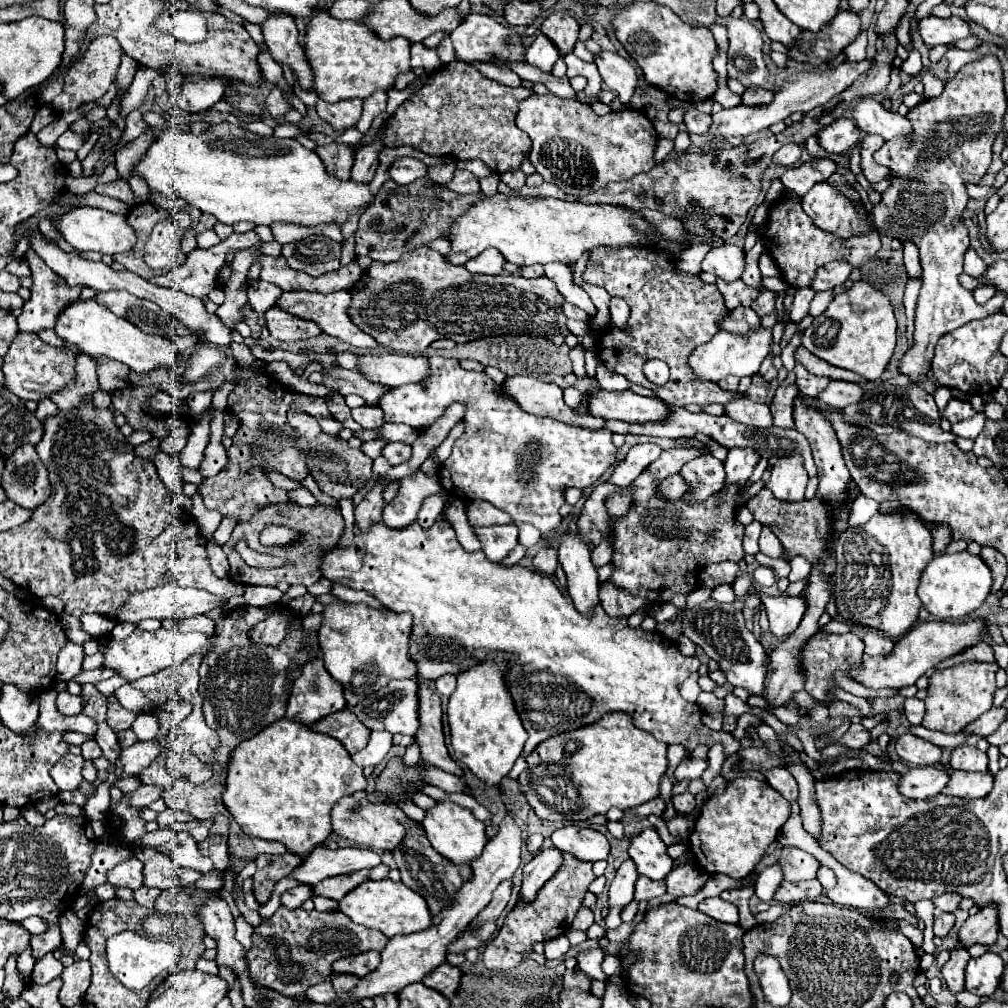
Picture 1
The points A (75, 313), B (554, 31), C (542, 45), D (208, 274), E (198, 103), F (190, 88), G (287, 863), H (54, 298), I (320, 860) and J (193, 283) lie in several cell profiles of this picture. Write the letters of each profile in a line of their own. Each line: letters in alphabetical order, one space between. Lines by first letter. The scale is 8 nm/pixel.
A
B
C
D J
E F
G
H
I

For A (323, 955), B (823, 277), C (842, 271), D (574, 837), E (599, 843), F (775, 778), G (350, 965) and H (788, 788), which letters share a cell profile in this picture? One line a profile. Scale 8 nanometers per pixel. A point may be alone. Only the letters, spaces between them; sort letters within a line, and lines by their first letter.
A
B C
D E
F H
G

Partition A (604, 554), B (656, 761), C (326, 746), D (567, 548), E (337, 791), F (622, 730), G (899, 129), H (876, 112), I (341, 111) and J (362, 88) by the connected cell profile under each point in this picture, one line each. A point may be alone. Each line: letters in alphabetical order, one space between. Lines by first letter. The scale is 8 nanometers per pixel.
A
B F
C E
D
G H
I
J

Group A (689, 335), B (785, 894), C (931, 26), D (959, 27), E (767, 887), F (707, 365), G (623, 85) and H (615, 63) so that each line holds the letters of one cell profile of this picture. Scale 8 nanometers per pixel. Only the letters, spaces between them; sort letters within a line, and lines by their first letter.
A
B
C D
E
F
G H

